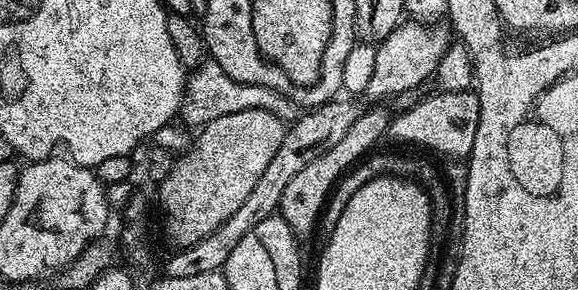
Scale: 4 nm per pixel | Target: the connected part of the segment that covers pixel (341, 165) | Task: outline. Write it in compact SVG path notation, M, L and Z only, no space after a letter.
M366 110L361 113L358 120L354 120L354 124L350 124L350 132L346 132L346 136L342 136L342 140L338 140L338 144L334 144L334 148L330 148L326 152L322 152L322 156L310 160L310 164L306 164L306 168L302 168L302 172L298 172L298 176L294 176L294 180L290 180L290 184L286 184L286 192L282 192L278 214L279 217L286 220L286 224L290 224L290 228L297 236L304 236L312 229L314 231L317 229L320 211L324 209L332 191L337 189L338 183L347 175L344 173L360 157L361 161L375 147L372 145L383 134L387 135L389 130L390 114L384 110Z

